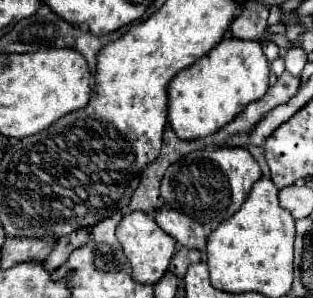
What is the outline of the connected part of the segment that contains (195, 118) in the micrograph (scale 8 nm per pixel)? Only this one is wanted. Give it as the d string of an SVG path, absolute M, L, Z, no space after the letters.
M225 37L217 47L213 47L203 59L191 67L177 73L169 83L169 125L179 135L179 139L205 139L219 131L223 125L233 121L251 101L263 97L269 89L269 61L263 53L259 41L247 41L237 37Z

